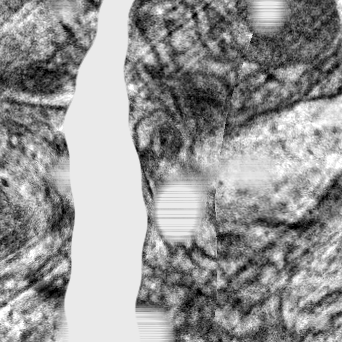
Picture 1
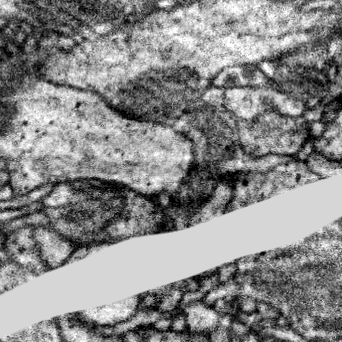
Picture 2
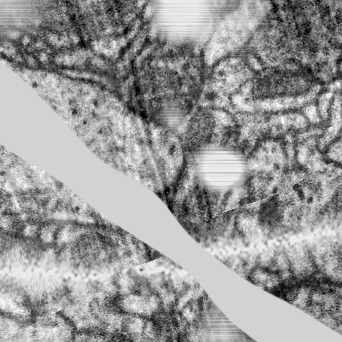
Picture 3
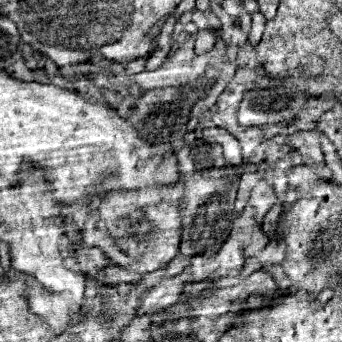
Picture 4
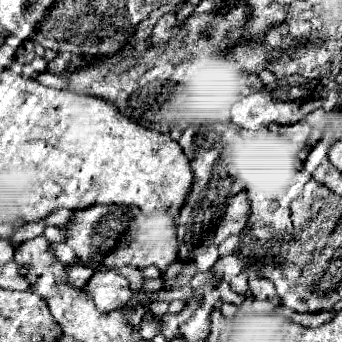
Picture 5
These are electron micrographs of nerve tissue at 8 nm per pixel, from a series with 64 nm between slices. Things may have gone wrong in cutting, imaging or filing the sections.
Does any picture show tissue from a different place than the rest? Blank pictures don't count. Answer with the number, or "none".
none

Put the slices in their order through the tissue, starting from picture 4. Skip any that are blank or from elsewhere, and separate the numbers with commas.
4, 1, 3, 5, 2

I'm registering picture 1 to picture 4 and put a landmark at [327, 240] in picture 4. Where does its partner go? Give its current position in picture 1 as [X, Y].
[10, 225]

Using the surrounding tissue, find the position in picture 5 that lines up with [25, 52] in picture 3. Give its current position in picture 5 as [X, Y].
[29, 63]

